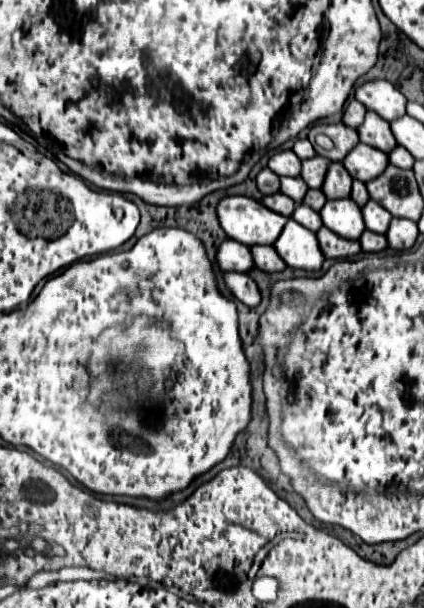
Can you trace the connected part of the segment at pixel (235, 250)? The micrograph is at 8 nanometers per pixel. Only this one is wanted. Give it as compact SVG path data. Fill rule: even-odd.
M227 238L217 250L217 264L223 272L247 272L249 268L253 268L253 258L245 244Z

